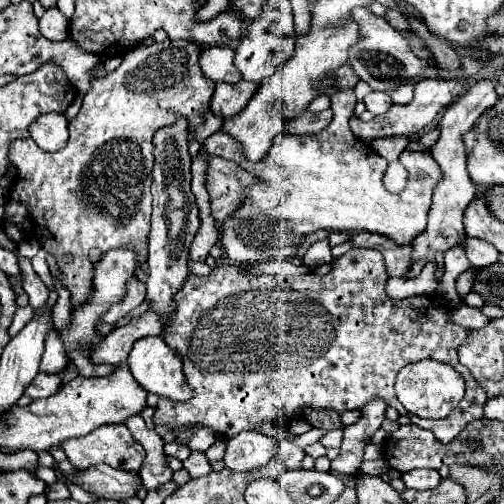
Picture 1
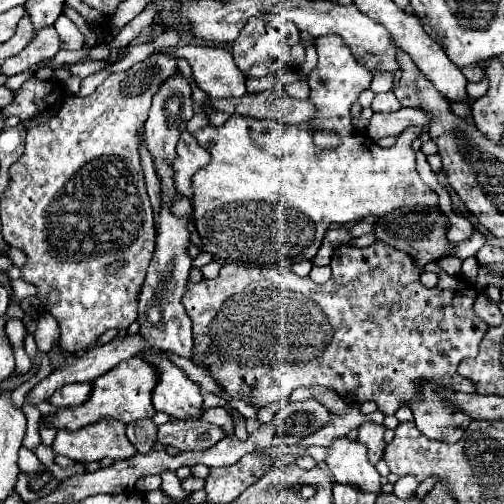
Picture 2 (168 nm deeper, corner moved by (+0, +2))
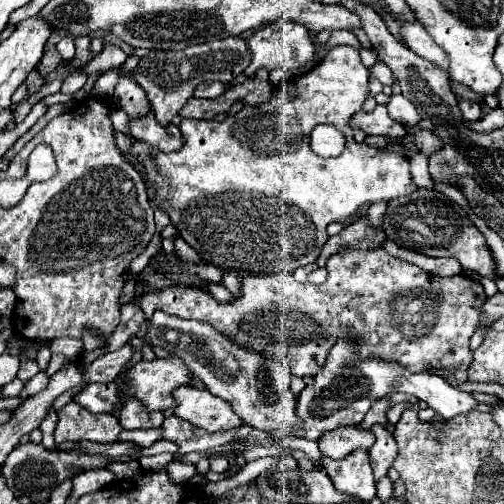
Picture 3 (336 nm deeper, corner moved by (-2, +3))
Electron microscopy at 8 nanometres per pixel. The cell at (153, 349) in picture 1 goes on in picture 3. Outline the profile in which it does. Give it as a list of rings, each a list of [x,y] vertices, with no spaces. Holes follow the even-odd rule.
[[[177,388],[173,396],[177,400],[175,414],[211,434],[219,430],[233,430],[243,424],[241,418],[229,408],[229,402],[213,396],[209,390]]]

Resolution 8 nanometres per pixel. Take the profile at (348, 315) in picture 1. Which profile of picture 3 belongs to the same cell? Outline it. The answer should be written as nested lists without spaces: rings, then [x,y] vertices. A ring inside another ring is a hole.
[[[345,248],[331,256],[325,266],[327,280],[323,284],[297,282],[291,274],[269,274],[269,276],[247,276],[243,278],[243,296],[235,298],[231,304],[219,304],[211,294],[197,292],[197,288],[165,288],[165,290],[145,290],[135,302],[141,306],[145,320],[153,318],[155,310],[163,310],[177,318],[193,318],[211,324],[233,342],[253,348],[253,352],[273,356],[275,360],[285,360],[293,370],[293,376],[305,378],[315,376],[325,362],[329,348],[341,336],[351,336],[359,340],[361,356],[377,356],[389,362],[399,362],[409,372],[421,372],[429,368],[449,368],[467,370],[473,352],[469,350],[469,340],[479,324],[481,306],[487,300],[481,282],[467,278],[465,274],[439,278],[415,264],[407,264],[389,256],[383,248],[375,250],[353,250]]]

